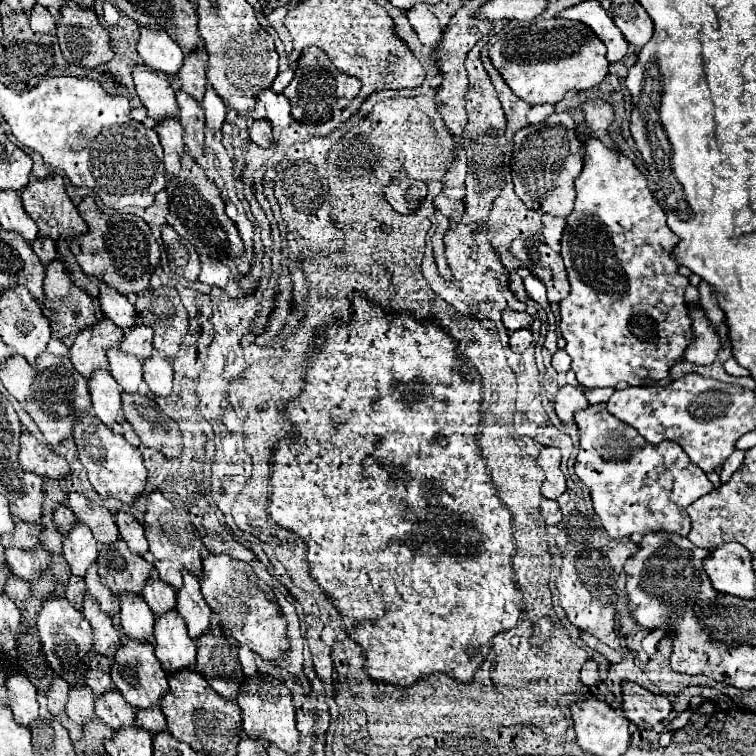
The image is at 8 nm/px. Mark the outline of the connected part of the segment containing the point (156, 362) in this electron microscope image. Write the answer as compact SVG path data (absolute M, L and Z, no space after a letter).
M161 356L143 362L143 378L155 396L169 396L173 392L173 366Z

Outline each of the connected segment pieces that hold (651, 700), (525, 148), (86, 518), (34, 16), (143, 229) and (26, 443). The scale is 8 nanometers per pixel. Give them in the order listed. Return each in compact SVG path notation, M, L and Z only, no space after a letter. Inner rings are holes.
M625 682L623 684L623 710L625 718L629 718L639 728L653 728L661 720L665 720L671 712L671 702L661 698L639 684Z
M567 112L551 114L541 124L525 126L515 134L511 156L511 174L515 194L531 210L567 218L573 212L575 188L573 182L583 170L583 144L577 140L575 122Z
M77 492L69 494L67 504L73 510L73 514L77 516L77 520L91 528L97 542L115 544L115 540L119 540L117 524L113 522L113 514L107 508L91 502L87 496L77 494Z
M37 4L35 8L33 8L33 12L31 12L31 28L35 30L35 32L47 32L47 30L43 30L43 28L49 28L49 34L55 34L55 28L57 28L57 22L55 22L55 18L49 14L49 12L41 12L41 6Z
M83 198L79 204L83 220L89 224L89 232L83 236L71 238L71 252L75 254L79 266L87 276L109 284L119 294L143 294L149 286L149 280L159 264L159 246L153 238L147 222L135 214L105 214L97 208L93 198Z
M23 434L19 464L25 472L33 472L47 480L65 480L71 476L67 460L57 456L47 444L39 442L31 434Z

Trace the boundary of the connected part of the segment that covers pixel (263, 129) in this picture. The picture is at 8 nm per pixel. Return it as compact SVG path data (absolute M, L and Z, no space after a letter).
M255 120L249 128L249 138L261 148L271 148L273 146L273 128L267 120Z

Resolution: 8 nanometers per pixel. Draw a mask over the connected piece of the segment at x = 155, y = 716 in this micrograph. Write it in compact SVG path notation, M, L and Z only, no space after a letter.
M159 706L155 708L149 708L149 710L137 710L137 718L135 718L135 724L151 734L161 734L161 732L167 732L167 720L161 712Z

